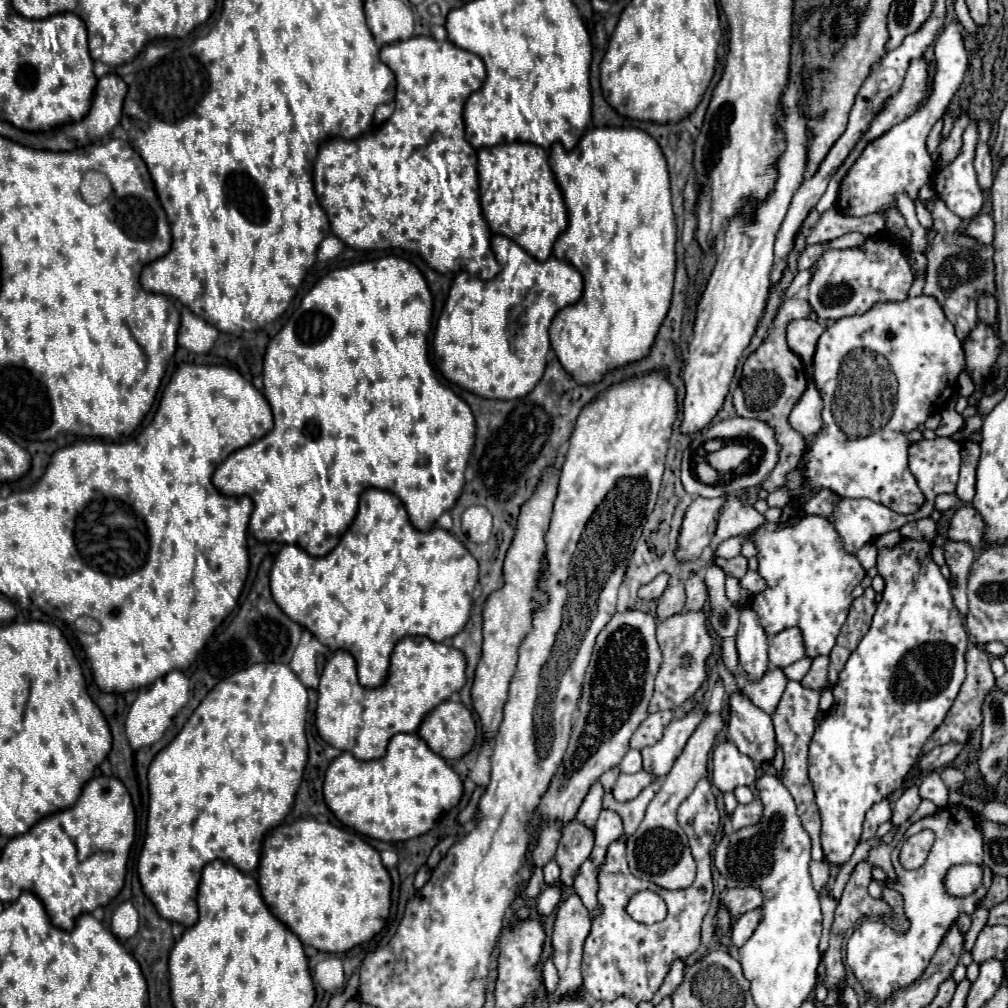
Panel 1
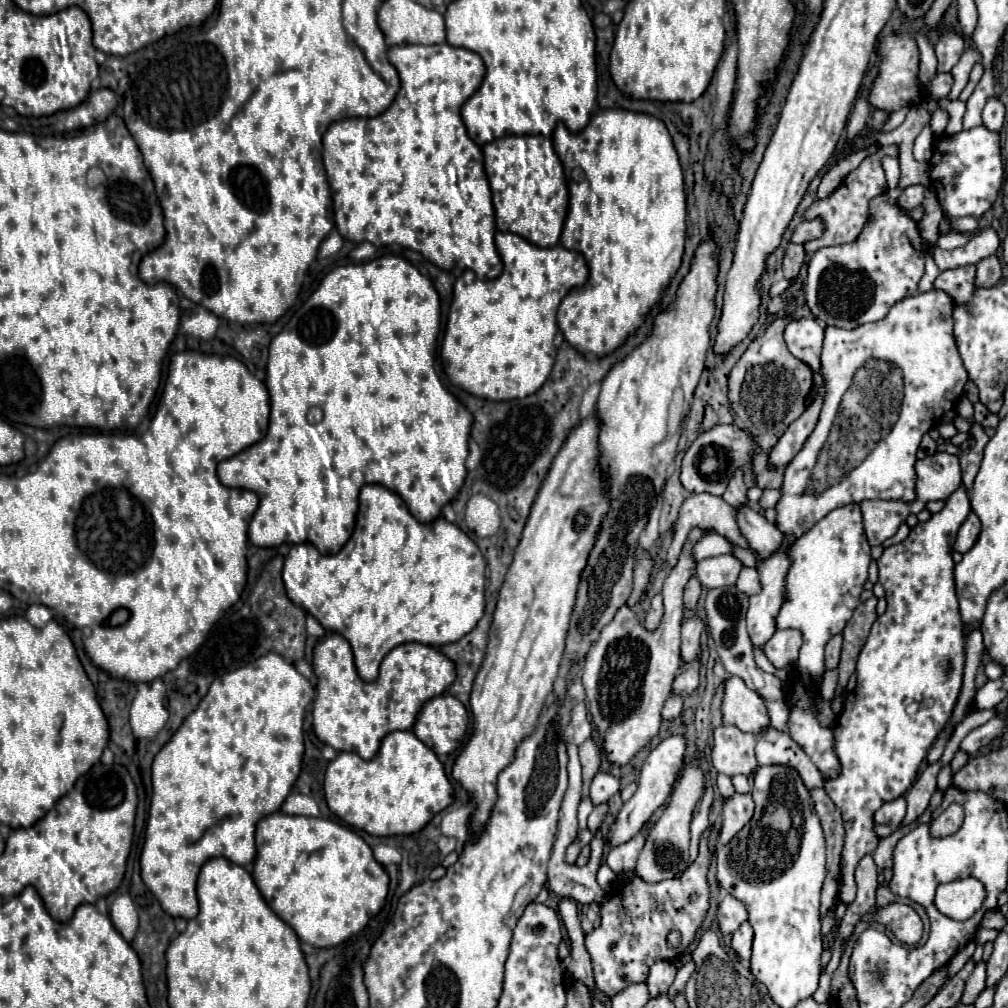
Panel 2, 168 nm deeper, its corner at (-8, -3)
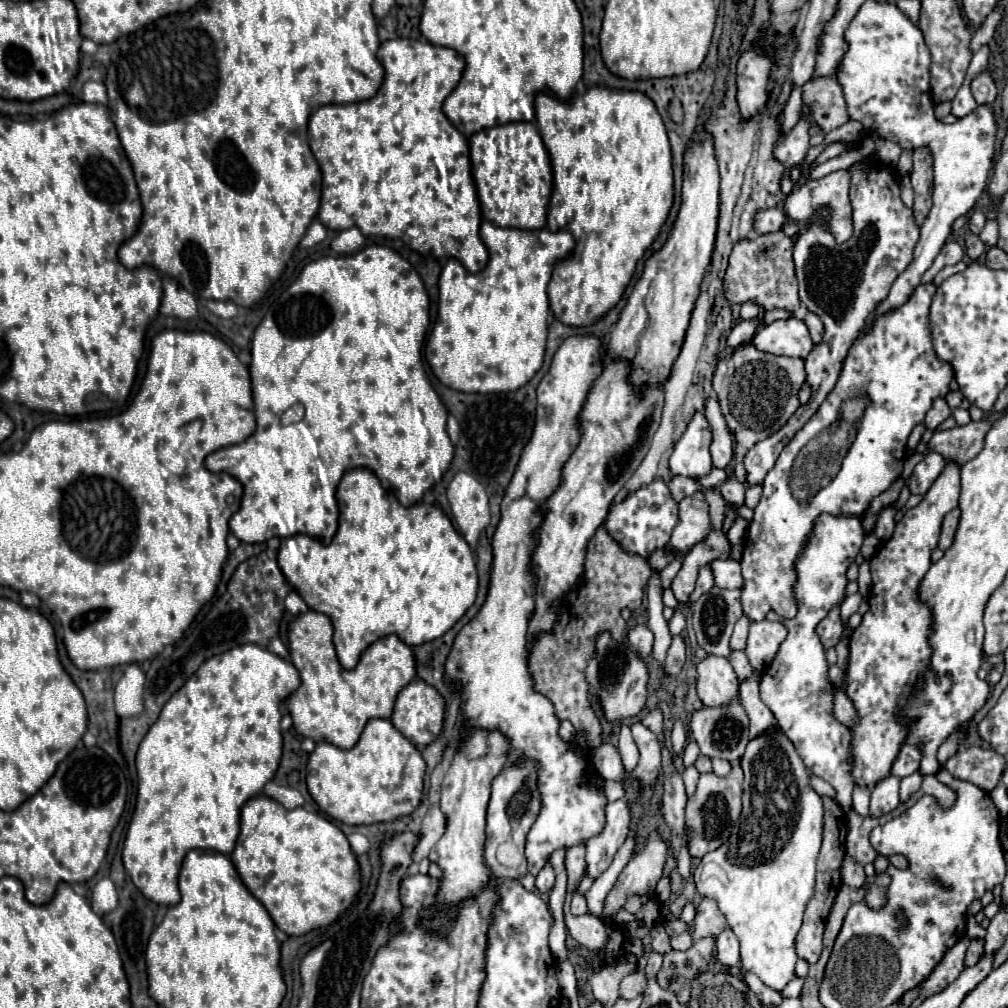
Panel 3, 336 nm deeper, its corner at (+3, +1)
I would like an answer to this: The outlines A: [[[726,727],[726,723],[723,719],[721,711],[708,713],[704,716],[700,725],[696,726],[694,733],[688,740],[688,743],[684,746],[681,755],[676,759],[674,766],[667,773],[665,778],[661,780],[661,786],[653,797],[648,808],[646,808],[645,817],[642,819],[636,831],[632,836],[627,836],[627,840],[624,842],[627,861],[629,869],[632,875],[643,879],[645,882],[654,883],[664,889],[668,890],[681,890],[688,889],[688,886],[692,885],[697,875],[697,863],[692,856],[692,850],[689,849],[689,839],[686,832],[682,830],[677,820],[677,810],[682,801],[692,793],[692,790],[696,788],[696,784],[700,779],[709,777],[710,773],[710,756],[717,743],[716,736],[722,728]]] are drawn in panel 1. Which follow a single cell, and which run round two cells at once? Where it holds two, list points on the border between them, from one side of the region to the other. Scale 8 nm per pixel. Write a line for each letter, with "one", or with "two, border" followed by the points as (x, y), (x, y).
A: one

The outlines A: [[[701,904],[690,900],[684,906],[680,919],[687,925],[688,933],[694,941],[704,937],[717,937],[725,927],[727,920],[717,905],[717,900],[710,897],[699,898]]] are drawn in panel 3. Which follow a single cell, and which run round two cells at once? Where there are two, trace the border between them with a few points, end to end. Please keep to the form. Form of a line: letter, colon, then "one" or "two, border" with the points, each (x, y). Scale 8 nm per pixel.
A: two, border (695, 904), (694, 919), (691, 934)

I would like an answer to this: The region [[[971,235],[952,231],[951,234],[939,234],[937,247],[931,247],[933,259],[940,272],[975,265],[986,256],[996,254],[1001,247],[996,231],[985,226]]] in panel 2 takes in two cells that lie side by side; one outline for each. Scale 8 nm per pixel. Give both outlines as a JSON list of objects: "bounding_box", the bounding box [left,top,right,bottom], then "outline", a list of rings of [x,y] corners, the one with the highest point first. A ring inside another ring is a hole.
[{"bounding_box":[931,226,1001,272],"outline":[[[985,226],[971,235],[971,240],[965,246],[953,248],[953,250],[943,250],[939,247],[931,247],[933,259],[940,272],[961,268],[961,266],[975,265],[986,256],[996,254],[1001,247],[996,231]]]},{"bounding_box":[937,231,971,250],"outline":[[[952,231],[951,234],[939,234],[937,247],[943,250],[953,250],[965,246],[971,240],[971,234],[963,234],[960,232]]]}]

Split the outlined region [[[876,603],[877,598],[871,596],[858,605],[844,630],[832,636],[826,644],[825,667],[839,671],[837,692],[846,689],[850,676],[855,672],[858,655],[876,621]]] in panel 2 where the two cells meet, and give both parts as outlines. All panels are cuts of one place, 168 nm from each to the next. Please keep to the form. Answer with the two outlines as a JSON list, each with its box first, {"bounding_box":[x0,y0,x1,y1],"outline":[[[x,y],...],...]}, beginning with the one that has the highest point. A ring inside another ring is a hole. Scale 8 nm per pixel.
[{"bounding_box":[837,596,877,692],"outline":[[[871,596],[865,602],[862,602],[854,610],[852,618],[846,623],[843,636],[843,645],[840,655],[837,692],[843,692],[846,689],[848,680],[855,672],[858,655],[866,643],[866,638],[870,633],[872,624],[876,621],[877,598]]]},{"bounding_box":[825,634,843,669],"outline":[[[842,634],[832,636],[825,647],[825,667],[826,669],[837,669],[839,667],[840,655],[843,645]]]}]

